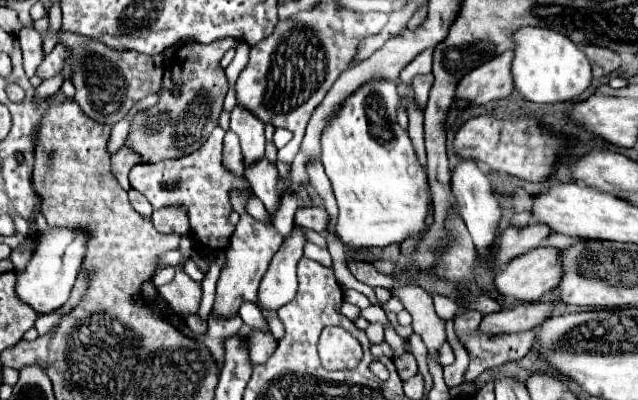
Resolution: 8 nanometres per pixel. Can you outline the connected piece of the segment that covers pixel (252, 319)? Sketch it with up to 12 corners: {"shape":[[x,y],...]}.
{"shape":[[242,303],[238,315],[246,327],[260,327],[262,315],[254,303]]}

